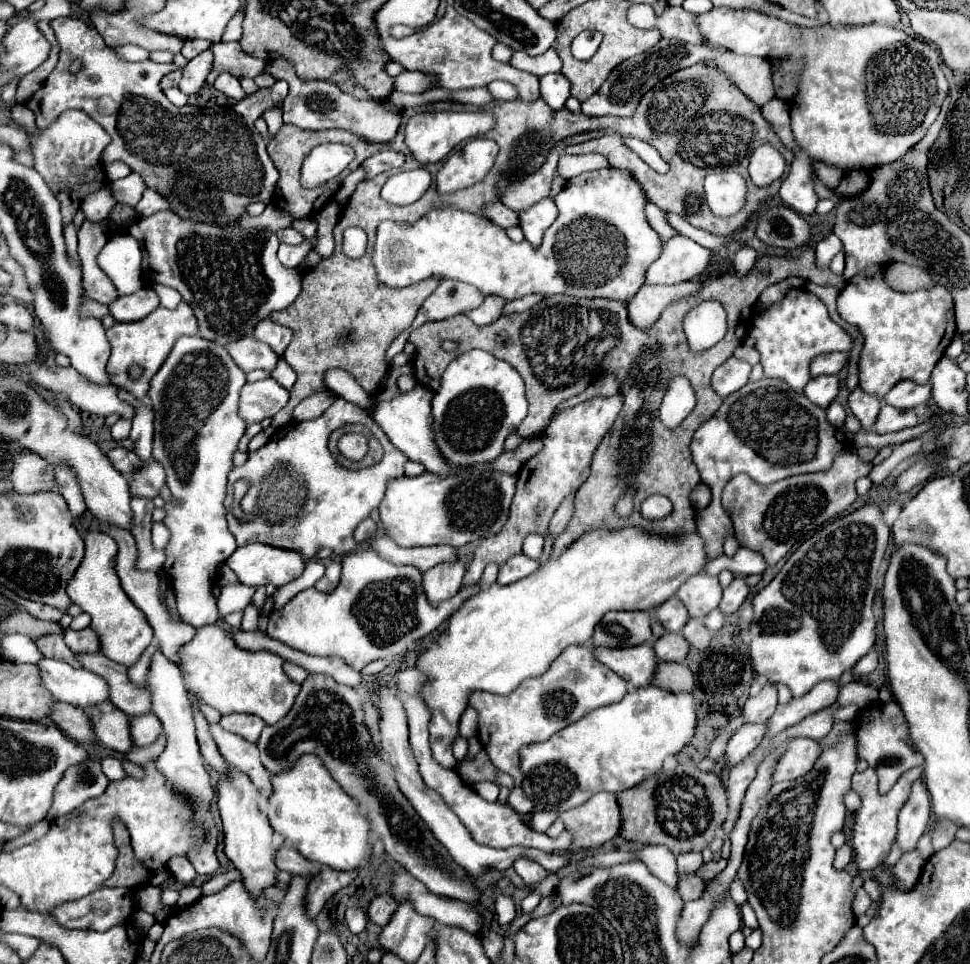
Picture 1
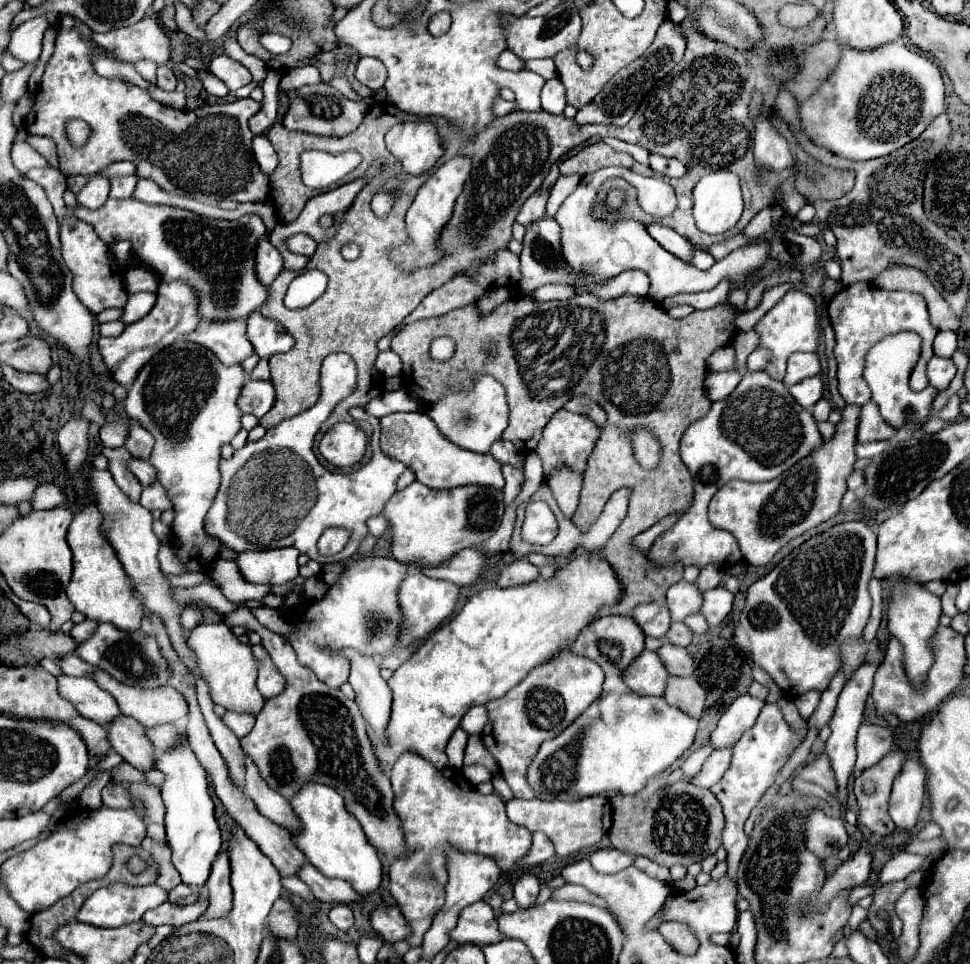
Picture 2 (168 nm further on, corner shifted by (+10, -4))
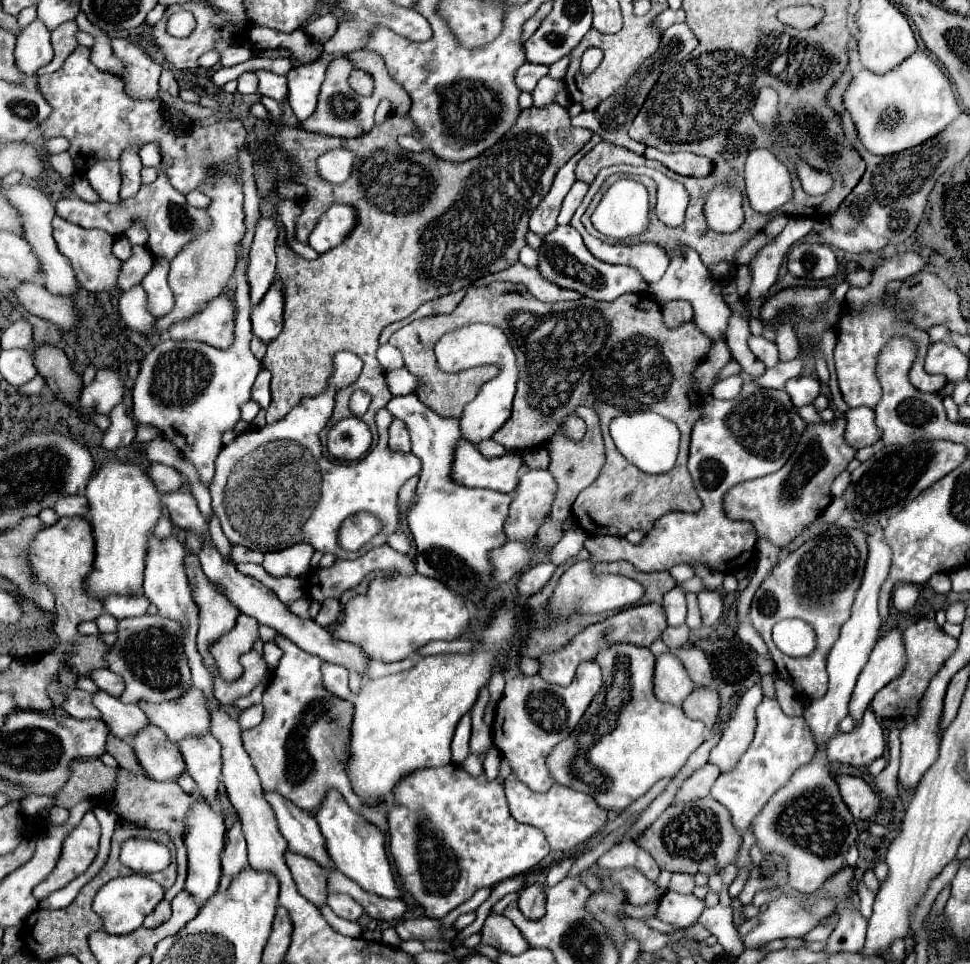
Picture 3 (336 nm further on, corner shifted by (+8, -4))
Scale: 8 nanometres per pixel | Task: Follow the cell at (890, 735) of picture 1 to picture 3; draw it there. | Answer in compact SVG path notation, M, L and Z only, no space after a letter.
M871 709L863 713L859 727L849 733L839 733L827 743L827 757L831 763L849 763L855 767L869 765L885 751L883 729Z

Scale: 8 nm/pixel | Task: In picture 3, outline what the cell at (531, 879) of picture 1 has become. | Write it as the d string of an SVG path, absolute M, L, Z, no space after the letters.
M539 883L523 887L519 897L519 909L527 919L541 919L545 915L545 887Z

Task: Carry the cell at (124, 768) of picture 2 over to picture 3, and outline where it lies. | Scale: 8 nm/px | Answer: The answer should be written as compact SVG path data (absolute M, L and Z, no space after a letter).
M119 769L117 777L117 789L111 803L111 809L125 821L137 821L137 825L147 829L165 829L173 837L173 843L177 847L177 881L171 889L165 891L165 899L171 901L179 891L183 891L185 877L187 877L187 849L183 843L183 825L187 819L187 811L195 805L195 797L187 795L175 781L155 781L147 775L137 775L127 769Z

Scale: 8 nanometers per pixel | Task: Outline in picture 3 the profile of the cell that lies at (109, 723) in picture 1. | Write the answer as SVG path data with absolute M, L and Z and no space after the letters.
M145 727L129 741L137 753L139 763L151 779L175 781L185 773L183 755L179 755L179 745L169 741L159 727Z

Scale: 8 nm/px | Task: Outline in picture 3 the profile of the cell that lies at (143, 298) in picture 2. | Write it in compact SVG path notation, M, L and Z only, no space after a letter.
M157 257L153 269L141 281L141 285L145 287L145 291L149 295L149 311L155 317L167 315L171 311L171 307L175 305L175 297L167 283L167 275L169 275L169 259Z

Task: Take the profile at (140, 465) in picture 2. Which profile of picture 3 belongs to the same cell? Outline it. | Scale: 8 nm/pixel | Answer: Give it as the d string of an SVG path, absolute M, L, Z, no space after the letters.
M155 463L155 465L149 467L149 475L151 475L155 487L163 495L171 493L171 491L179 491L183 487L183 483L185 483L183 477L181 477L181 473L177 469L167 467L167 465L159 465L159 463Z

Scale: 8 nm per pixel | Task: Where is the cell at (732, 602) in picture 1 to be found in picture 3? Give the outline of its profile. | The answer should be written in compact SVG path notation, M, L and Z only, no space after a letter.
M701 591L699 593L699 609L703 625L713 625L723 613L723 597L719 591Z

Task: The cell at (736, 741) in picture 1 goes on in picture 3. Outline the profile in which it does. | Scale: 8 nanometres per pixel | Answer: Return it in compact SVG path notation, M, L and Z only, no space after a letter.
M707 763L705 767L697 769L677 791L675 801L691 801L691 799L703 799L709 795L711 785L715 783L715 779L719 777L719 769L711 763Z

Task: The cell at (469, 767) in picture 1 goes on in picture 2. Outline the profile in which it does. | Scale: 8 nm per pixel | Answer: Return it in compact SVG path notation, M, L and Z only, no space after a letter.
M471 735L469 737L469 743L467 743L467 749L465 749L463 767L469 767L469 765L483 765L483 767L489 769L491 775L499 773L499 767L495 763L495 759L489 755L489 751L485 749L485 745L483 745L479 735Z

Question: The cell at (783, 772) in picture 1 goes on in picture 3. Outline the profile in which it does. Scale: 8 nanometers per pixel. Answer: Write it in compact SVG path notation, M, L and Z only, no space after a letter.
M841 775L837 777L837 781L839 781L841 797L851 809L855 819L871 819L879 813L881 799L877 797L877 793L869 783L851 775Z

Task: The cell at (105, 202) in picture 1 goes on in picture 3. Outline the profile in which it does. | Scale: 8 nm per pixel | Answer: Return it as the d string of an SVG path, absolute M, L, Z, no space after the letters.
M97 159L87 171L87 179L91 187L95 187L95 191L101 195L103 201L119 203L119 189L121 189L119 161Z

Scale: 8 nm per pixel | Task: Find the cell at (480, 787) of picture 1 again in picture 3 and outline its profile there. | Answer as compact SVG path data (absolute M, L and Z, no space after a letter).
M491 745L487 749L487 755L483 755L483 769L485 769L487 779L495 779L497 777L499 761L501 761L501 753L499 753L499 749L495 745Z

